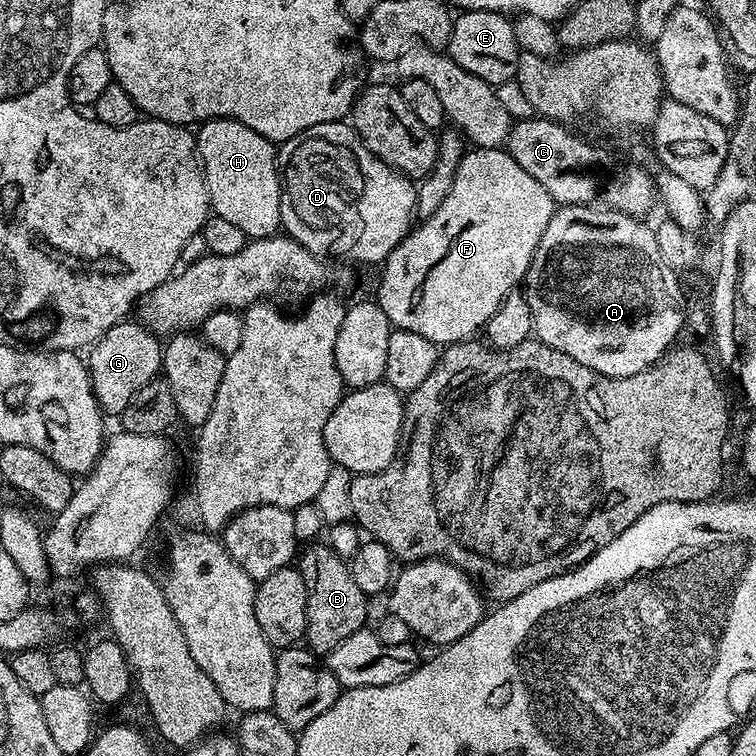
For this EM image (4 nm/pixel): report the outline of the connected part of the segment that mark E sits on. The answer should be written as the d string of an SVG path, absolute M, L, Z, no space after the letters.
M464 10L459 15L456 21L451 21L446 37L446 51L452 60L458 62L462 70L474 74L474 78L482 78L482 82L493 86L515 80L522 49L516 43L513 21L505 13L490 10Z

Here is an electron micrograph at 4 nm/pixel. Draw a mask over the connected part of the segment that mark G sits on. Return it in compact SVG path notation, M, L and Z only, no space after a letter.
M121 322L106 330L106 334L91 345L87 353L89 356L86 356L92 392L100 403L100 411L112 418L119 417L120 412L126 410L130 398L134 398L134 394L138 394L146 382L157 379L162 372L161 341L156 341L159 339L142 324L128 323Z

